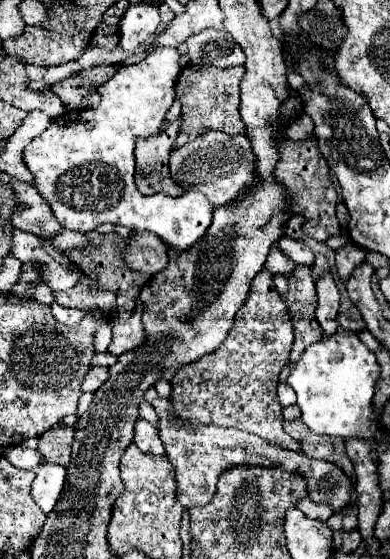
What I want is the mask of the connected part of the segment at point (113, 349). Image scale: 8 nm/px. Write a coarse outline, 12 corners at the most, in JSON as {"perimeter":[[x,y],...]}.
{"perimeter":[[135,301],[136,315],[112,325],[108,351],[122,355],[146,341],[142,327],[142,301]]}

